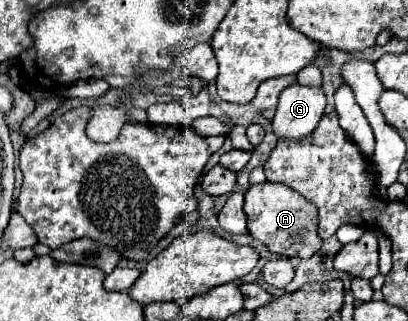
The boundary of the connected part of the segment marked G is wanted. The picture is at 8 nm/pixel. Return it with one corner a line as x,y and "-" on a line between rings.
293,84
279,96
273,130
277,138
301,138
313,132
325,110
325,94
321,88

